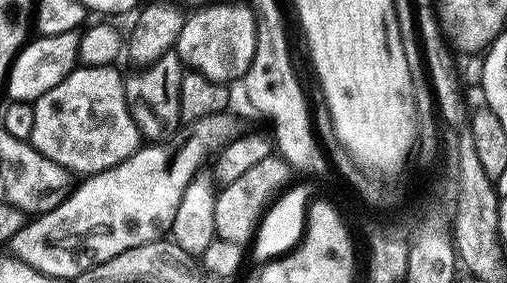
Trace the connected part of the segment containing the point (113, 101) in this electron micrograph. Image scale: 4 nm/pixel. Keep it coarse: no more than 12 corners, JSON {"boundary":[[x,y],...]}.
{"boundary":[[77,66],[33,104],[31,145],[69,174],[140,151],[116,66]]}

